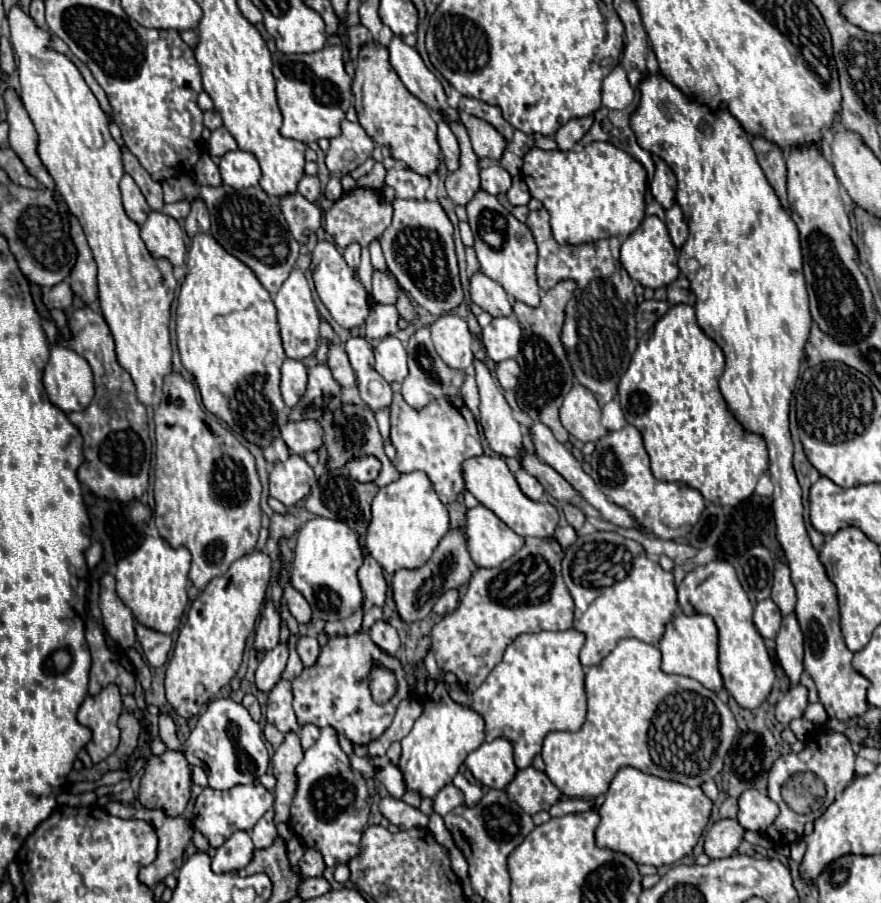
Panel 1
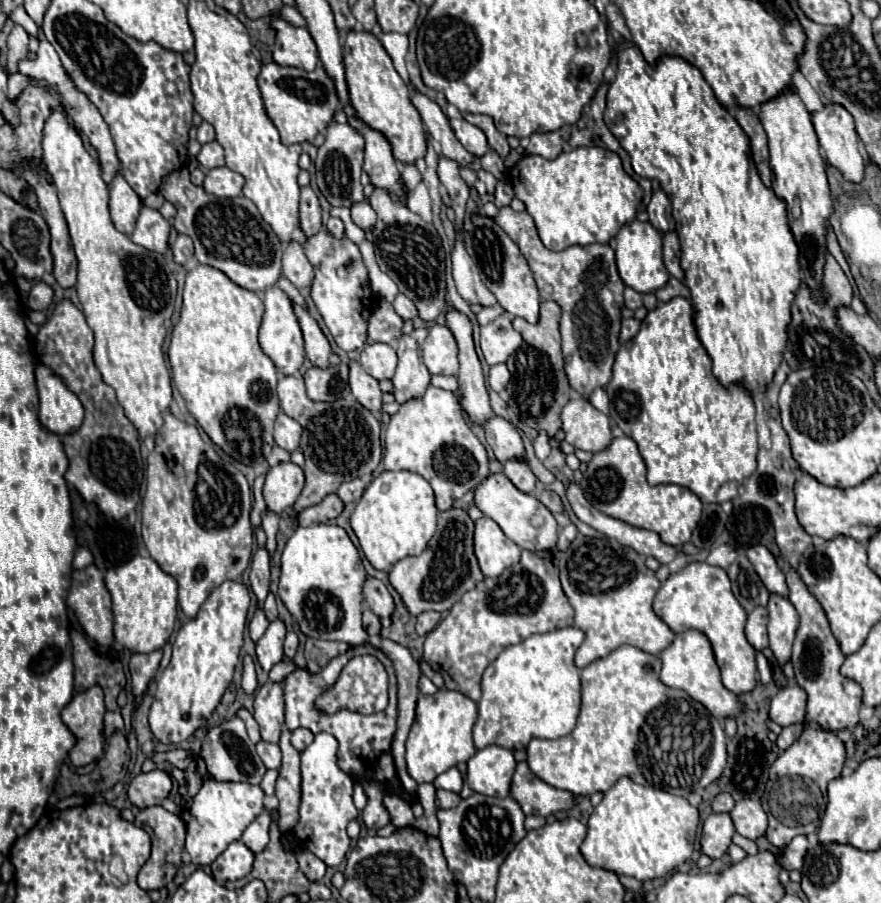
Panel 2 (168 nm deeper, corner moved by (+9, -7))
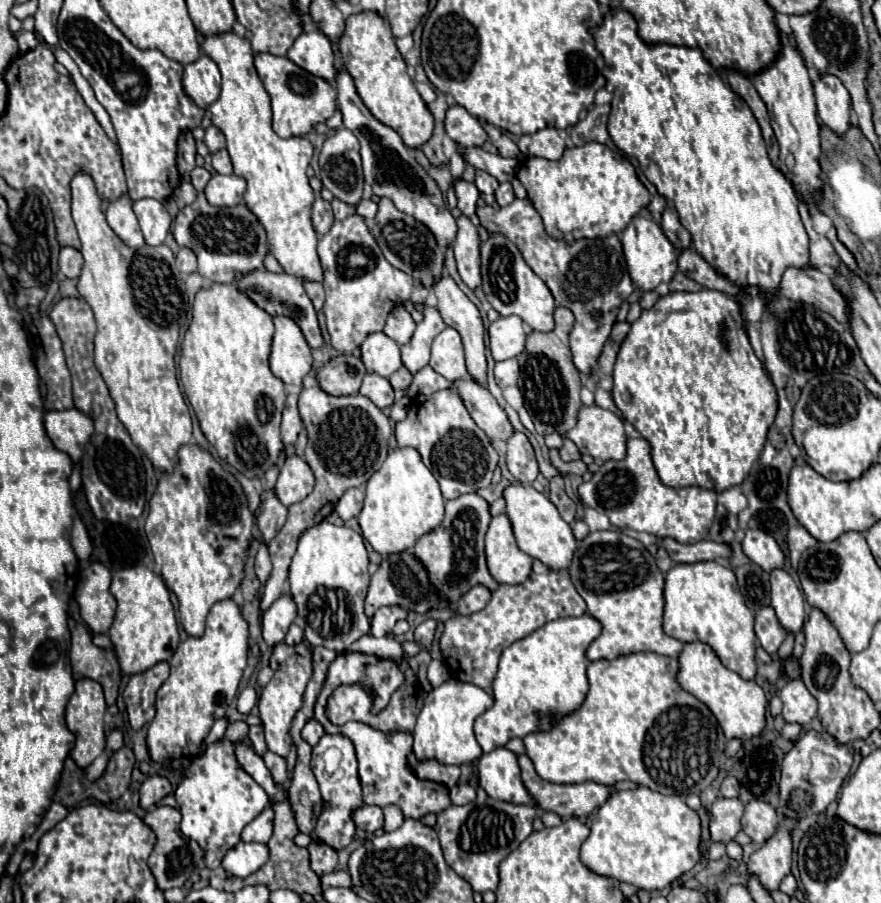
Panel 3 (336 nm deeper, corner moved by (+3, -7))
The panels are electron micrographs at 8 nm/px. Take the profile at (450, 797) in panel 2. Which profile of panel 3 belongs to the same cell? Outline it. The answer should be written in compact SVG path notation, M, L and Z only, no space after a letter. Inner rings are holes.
M460 783L460 785L450 789L450 799L454 805L466 805L466 803L476 799L476 789L468 783Z

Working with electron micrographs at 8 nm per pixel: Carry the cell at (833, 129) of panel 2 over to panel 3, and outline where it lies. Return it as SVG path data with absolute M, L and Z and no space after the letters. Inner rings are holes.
M820 75L814 83L814 95L818 105L818 117L834 133L844 135L850 125L850 93L844 89L836 75Z

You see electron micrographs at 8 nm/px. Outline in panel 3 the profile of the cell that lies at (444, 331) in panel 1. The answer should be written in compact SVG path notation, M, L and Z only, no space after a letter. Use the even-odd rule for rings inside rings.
M446 327L432 343L432 357L430 357L430 365L436 373L440 373L442 377L446 377L448 381L456 381L456 379L468 379L468 371L466 371L466 361L464 361L464 347L462 347L462 339L460 333L456 333L456 329Z

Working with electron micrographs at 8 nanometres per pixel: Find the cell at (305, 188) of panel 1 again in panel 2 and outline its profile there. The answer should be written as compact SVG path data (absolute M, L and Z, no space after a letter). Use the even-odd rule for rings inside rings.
M310 187L300 189L300 227L306 237L312 237L322 229L318 197Z

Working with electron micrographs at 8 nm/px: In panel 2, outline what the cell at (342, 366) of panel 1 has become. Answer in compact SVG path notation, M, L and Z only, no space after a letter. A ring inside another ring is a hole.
M294 305L294 311L296 311L300 327L302 327L302 335L304 335L304 343L306 343L306 357L310 359L310 363L314 367L328 369L332 349L330 349L330 343L328 343L326 335L322 333L318 323L310 317L310 313L306 309Z

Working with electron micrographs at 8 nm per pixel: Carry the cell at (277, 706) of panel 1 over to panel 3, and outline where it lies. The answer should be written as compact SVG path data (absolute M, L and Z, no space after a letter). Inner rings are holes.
M282 641L282 643L276 643L272 647L270 665L276 665L276 669L274 669L270 683L260 693L258 709L260 709L260 719L262 719L264 733L266 733L268 749L280 757L286 757L290 753L290 747L292 747L290 725L292 725L294 715L302 707L302 693L304 693L304 689L312 677L312 651L308 649L306 643L286 645Z

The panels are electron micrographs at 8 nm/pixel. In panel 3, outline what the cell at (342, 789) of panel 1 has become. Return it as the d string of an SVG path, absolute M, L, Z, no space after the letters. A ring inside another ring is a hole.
M324 735L318 745L312 751L312 771L314 777L320 785L320 793L324 797L324 811L320 813L318 821L316 821L316 829L314 835L332 845L336 851L342 851L344 847L350 845L356 825L352 821L352 809L362 807L362 793L360 793L360 779L358 779L358 763L356 763L356 753L354 753L354 745L352 741L348 741L348 737L344 735Z

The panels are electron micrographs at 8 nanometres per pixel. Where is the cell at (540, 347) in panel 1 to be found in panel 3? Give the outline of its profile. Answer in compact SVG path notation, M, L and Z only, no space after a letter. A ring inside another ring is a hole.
M556 307L554 311L556 327L550 333L532 331L526 339L524 353L530 357L518 357L520 361L520 387L524 393L524 405L534 419L534 427L538 435L558 433L566 435L578 421L578 411L582 407L580 401L580 375L574 367L572 353L568 347L568 333L574 325L574 313L566 307Z

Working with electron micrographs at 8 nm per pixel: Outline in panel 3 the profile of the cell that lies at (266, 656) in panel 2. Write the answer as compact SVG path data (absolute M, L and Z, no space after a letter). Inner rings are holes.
M280 595L266 611L262 619L264 641L272 647L276 641L282 641L288 633L290 623L296 617L296 603L290 595Z

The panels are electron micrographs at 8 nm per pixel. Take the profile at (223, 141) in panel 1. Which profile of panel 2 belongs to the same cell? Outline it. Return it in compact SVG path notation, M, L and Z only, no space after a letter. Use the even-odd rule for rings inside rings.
M218 141L206 143L202 145L202 151L198 153L198 163L206 169L214 169L214 167L222 167L224 165L224 149L220 147Z

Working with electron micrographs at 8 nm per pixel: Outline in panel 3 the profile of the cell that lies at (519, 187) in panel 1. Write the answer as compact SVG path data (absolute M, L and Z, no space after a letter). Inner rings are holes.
M500 183L500 187L496 189L496 203L498 205L508 205L514 201L514 191L512 191L512 185L510 183Z

